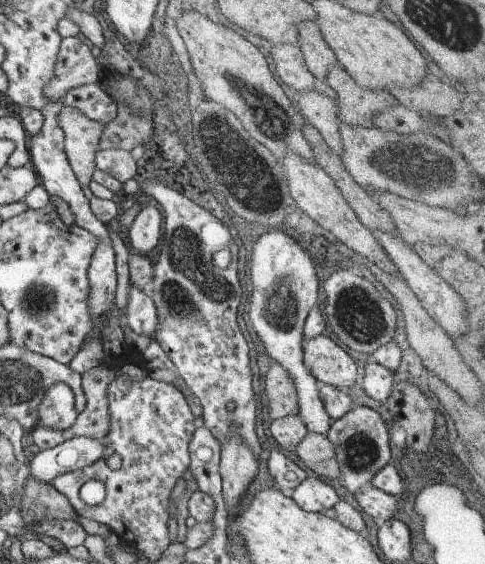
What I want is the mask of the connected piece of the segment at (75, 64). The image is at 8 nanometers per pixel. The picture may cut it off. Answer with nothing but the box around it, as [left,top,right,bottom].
[44,35,100,104]

